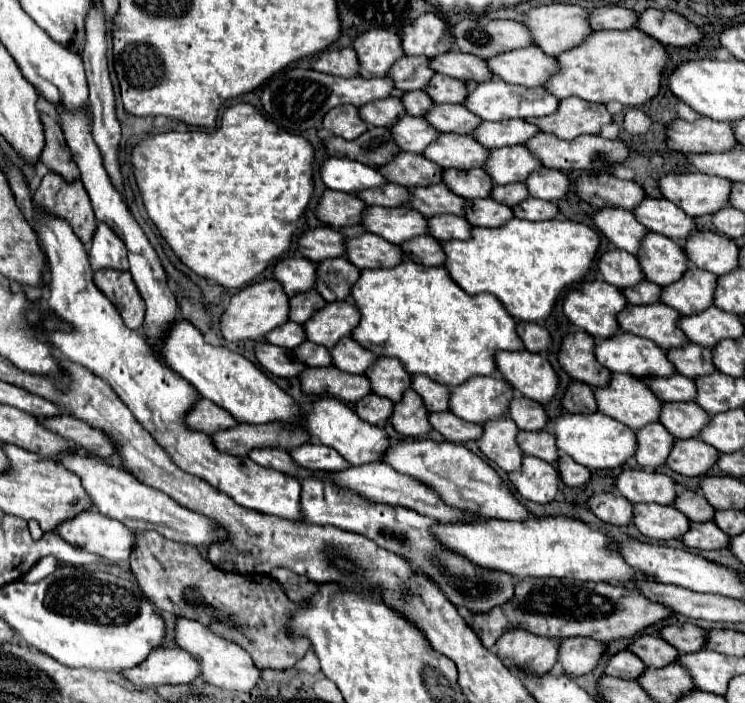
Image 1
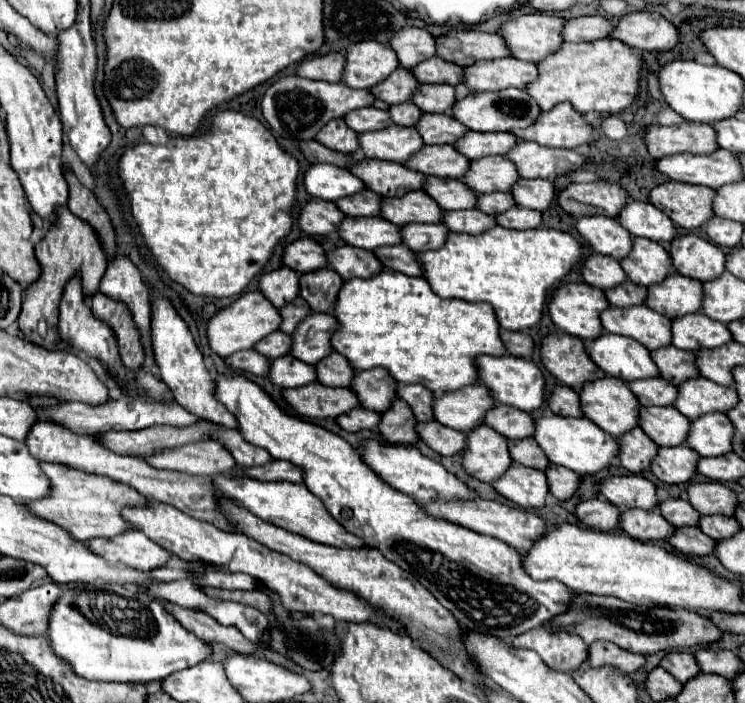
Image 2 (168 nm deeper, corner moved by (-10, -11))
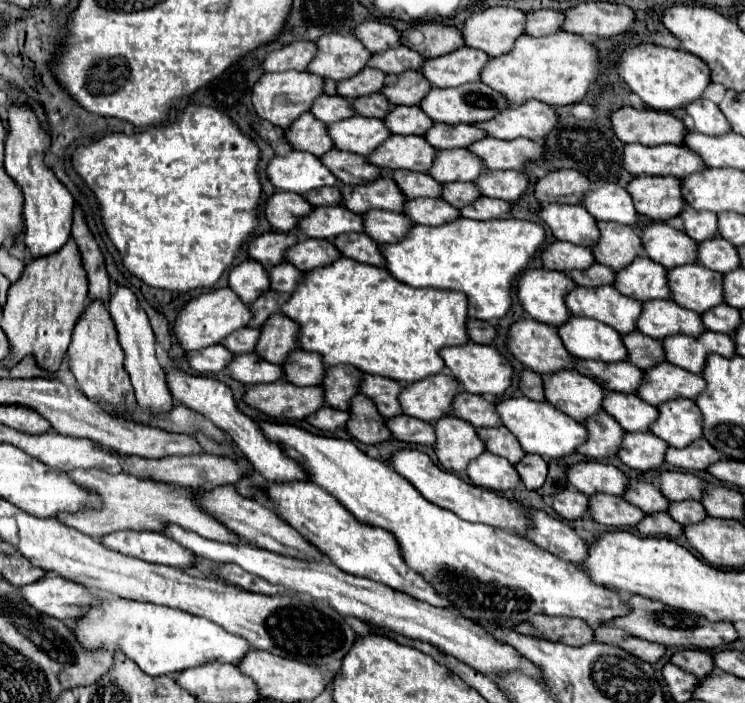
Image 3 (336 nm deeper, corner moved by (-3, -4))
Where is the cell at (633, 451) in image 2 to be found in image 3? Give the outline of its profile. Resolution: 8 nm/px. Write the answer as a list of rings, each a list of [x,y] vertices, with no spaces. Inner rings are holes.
[[[606,412],[596,416],[596,420],[588,420],[588,444],[580,448],[580,454],[596,460],[604,460],[610,456],[616,456],[622,440],[624,440],[624,428]]]

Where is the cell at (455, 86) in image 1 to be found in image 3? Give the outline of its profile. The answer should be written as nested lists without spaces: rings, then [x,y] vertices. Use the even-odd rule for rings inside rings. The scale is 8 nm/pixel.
[[[402,72],[398,76],[388,76],[382,94],[392,102],[392,104],[404,104],[404,106],[414,106],[420,104],[426,94],[430,92],[432,84],[424,78],[422,72]]]

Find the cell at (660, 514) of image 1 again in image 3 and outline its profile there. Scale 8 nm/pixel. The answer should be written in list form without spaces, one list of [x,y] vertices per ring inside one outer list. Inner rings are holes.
[[[592,496],[590,498],[592,518],[610,528],[634,528],[640,520],[644,520],[644,512],[624,500],[622,496]]]

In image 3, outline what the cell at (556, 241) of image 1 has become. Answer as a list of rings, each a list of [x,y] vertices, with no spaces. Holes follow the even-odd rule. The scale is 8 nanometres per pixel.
[[[462,218],[444,226],[416,226],[410,230],[410,234],[398,242],[398,244],[386,244],[382,246],[382,252],[386,256],[386,270],[398,278],[400,282],[406,282],[416,288],[436,288],[436,290],[456,290],[464,292],[470,300],[468,314],[478,320],[500,320],[508,314],[512,308],[512,294],[518,276],[528,270],[534,256],[542,252],[546,244],[546,230],[536,222],[524,222],[516,218],[500,218],[500,220],[470,220]]]

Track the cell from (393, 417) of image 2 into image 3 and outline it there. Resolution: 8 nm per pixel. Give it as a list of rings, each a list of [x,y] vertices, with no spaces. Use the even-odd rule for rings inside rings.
[[[364,394],[354,396],[350,408],[350,420],[346,428],[356,440],[364,444],[378,444],[392,436],[386,426],[386,418],[380,416],[376,404]]]

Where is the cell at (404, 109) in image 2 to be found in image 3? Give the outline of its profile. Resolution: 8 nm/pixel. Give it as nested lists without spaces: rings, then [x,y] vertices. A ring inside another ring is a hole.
[[[380,94],[360,96],[352,104],[360,116],[370,116],[370,118],[384,118],[392,110],[392,104],[386,100],[386,96]]]

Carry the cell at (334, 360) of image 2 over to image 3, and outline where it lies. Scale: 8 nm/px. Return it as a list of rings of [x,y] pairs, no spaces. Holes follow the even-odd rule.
[[[294,350],[284,364],[286,380],[290,380],[296,386],[320,386],[324,380],[326,364],[320,354],[316,352],[304,352],[304,350]]]

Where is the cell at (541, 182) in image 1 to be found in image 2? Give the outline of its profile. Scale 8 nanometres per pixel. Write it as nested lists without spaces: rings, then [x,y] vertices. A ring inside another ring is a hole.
[[[519,179],[511,187],[511,195],[519,207],[545,211],[555,197],[555,187],[547,179]]]

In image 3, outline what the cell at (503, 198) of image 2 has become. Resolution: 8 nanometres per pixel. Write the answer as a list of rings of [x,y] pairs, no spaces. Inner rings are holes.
[[[452,182],[452,184],[444,184],[444,192],[442,198],[446,202],[450,202],[456,208],[464,208],[472,202],[476,202],[482,194],[478,192],[478,186],[474,182]]]

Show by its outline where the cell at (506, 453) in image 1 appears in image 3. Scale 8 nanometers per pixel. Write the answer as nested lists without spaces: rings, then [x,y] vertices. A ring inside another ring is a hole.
[[[456,416],[440,418],[436,424],[436,454],[440,464],[452,472],[464,472],[466,466],[486,452],[476,428]]]

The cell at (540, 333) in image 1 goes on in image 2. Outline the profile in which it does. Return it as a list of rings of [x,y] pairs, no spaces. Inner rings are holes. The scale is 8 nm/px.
[[[501,331],[501,339],[503,339],[503,345],[507,347],[507,351],[511,355],[529,357],[533,351],[533,339],[529,335],[513,333],[513,331]]]

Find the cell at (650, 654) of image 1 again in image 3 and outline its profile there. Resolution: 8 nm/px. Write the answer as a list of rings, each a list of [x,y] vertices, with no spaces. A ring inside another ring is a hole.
[[[678,650],[672,654],[670,662],[686,672],[692,672],[696,678],[704,678],[714,670],[712,654],[708,650]]]

